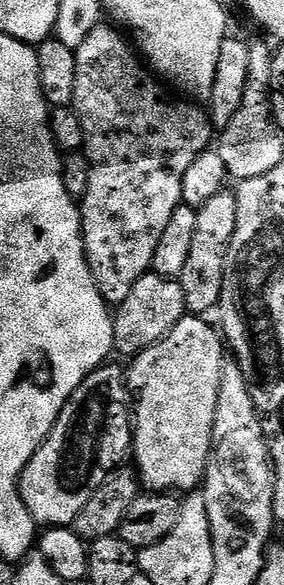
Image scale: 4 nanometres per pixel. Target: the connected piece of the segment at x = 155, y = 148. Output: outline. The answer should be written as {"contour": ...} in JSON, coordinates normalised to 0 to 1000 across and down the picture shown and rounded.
{"contour":[[[342,43],[310,58],[303,70],[289,70],[289,77],[275,77],[261,84],[268,91],[268,130],[261,132],[261,166],[246,181],[264,190],[275,207],[289,207],[289,227],[296,229],[289,265],[310,270],[310,321],[296,326],[296,342],[285,338],[275,347],[282,357],[282,390],[296,393],[296,431],[310,441],[317,467],[359,501],[366,516],[384,521],[415,521],[430,515],[444,515],[444,508],[458,508],[458,494],[472,494],[479,482],[535,463],[542,426],[556,426],[556,410],[570,407],[570,398],[581,395],[599,371],[613,371],[613,357],[641,352],[641,303],[655,303],[655,289],[669,289],[669,282],[683,282],[690,270],[715,258],[736,256],[743,244],[732,243],[743,238],[750,243],[754,219],[736,191],[715,181],[694,179],[687,174],[665,173],[648,166],[616,169],[613,164],[588,162],[577,157],[581,144],[511,113],[496,96],[472,85],[468,75],[447,65],[437,68],[419,60],[426,55],[405,44],[394,44],[398,48],[366,44]]]}

